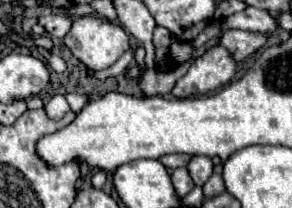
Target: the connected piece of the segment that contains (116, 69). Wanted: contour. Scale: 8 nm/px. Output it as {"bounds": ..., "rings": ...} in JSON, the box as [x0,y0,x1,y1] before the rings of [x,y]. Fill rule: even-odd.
{"bounds":[91,47,134,81],"rings":[[[130,47],[110,68],[99,72],[91,72],[91,76],[104,81],[109,77],[115,77],[117,75],[123,74],[133,61],[134,49]]]}

